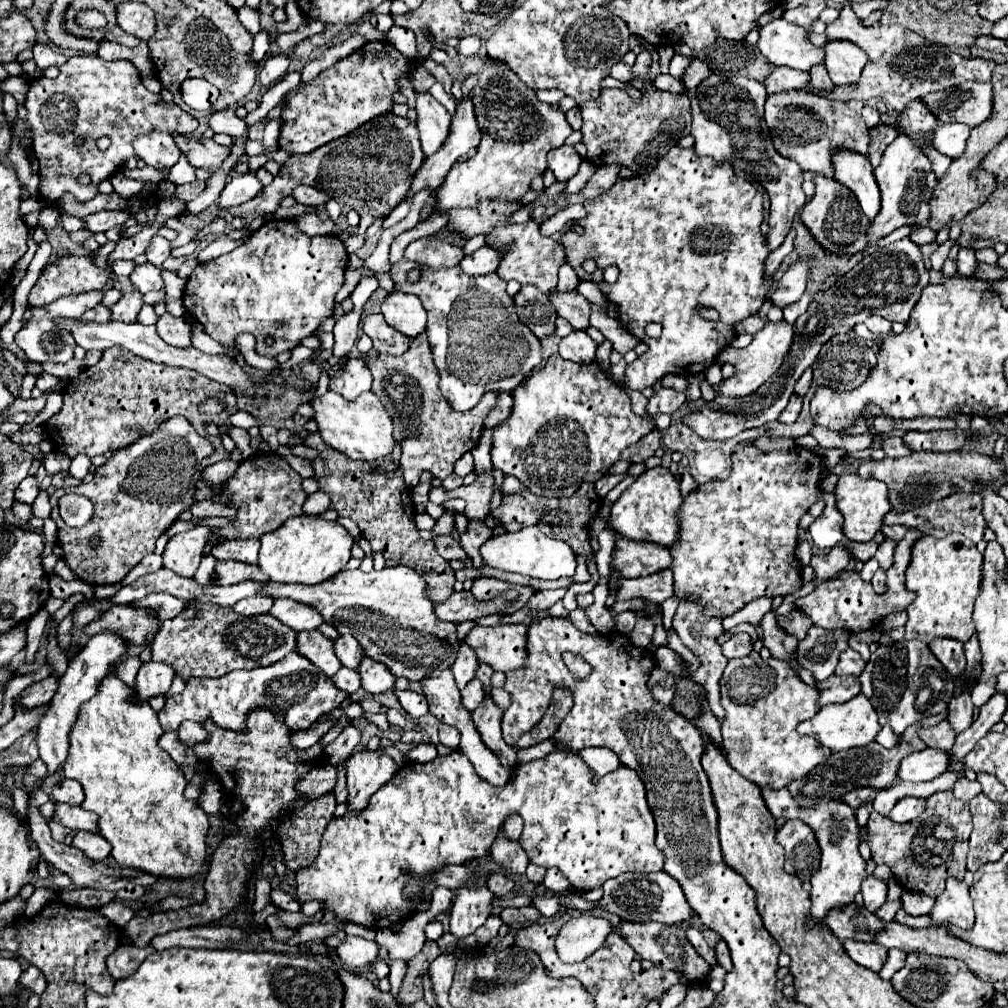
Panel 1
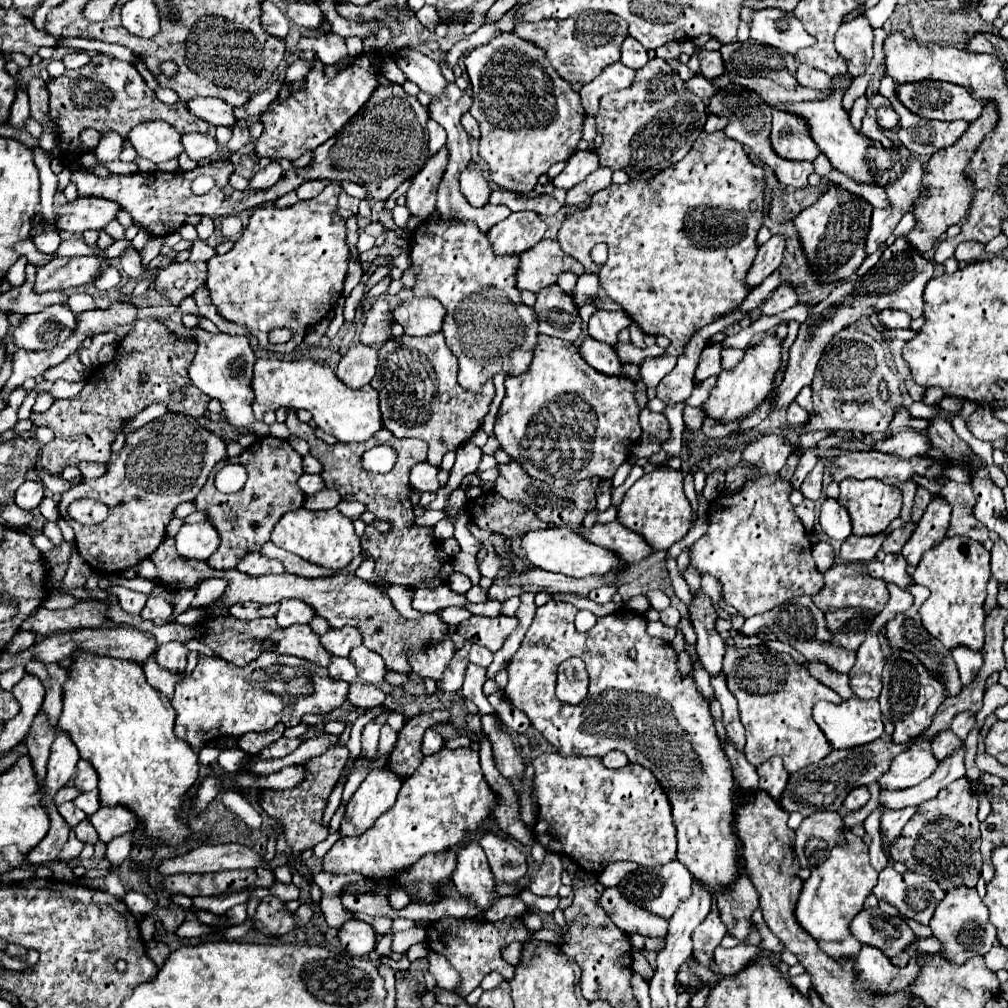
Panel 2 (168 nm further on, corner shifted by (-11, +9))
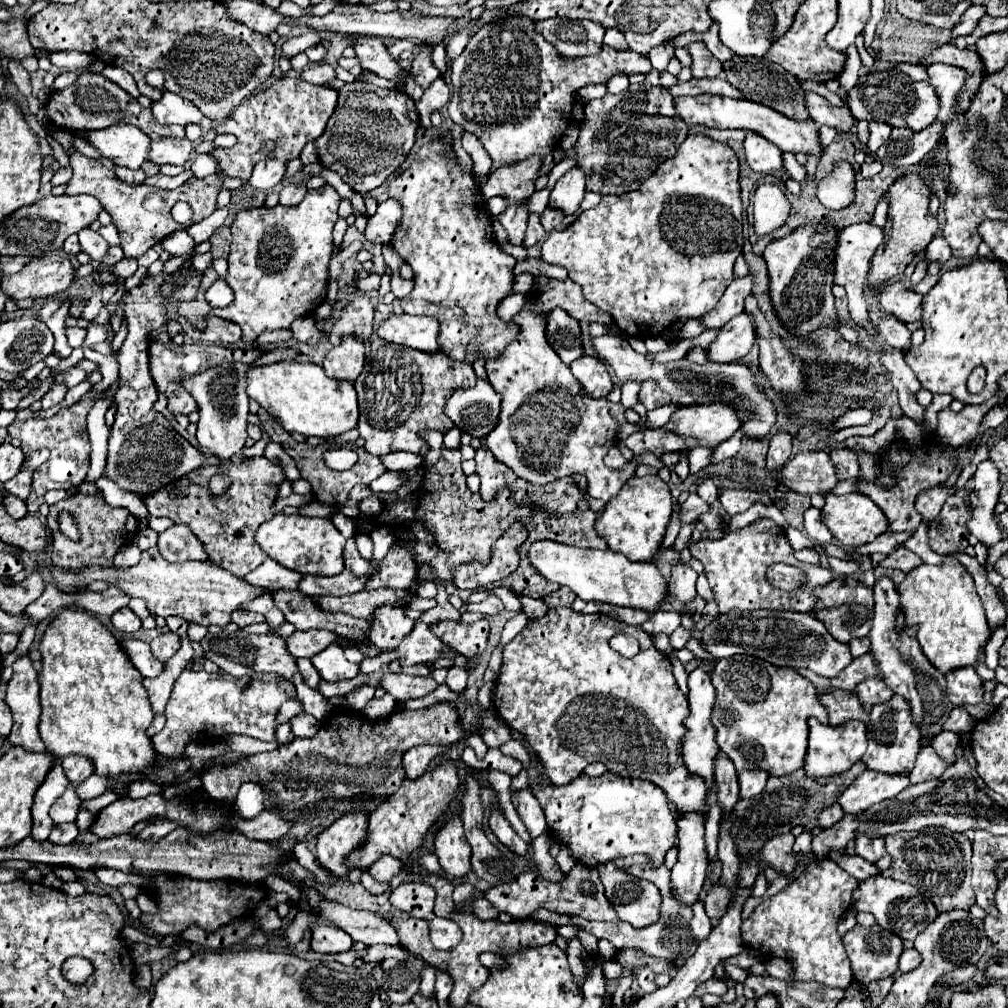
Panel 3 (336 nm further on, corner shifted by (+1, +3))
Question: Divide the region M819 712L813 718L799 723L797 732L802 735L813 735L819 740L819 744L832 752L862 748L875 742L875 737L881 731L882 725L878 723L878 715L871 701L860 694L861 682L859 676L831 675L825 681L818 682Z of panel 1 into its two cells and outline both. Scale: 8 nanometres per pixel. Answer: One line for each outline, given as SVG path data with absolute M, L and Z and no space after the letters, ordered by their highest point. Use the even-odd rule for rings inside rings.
M831 675L825 681L818 682L816 689L819 690L820 706L827 706L829 704L845 703L853 699L861 691L861 682L859 676L845 675L837 676Z
M857 694L853 699L840 704L820 706L819 712L813 718L799 723L797 732L802 735L813 735L819 744L832 752L862 748L875 742L875 737L881 731L882 725L878 723L878 715L871 701L862 694Z

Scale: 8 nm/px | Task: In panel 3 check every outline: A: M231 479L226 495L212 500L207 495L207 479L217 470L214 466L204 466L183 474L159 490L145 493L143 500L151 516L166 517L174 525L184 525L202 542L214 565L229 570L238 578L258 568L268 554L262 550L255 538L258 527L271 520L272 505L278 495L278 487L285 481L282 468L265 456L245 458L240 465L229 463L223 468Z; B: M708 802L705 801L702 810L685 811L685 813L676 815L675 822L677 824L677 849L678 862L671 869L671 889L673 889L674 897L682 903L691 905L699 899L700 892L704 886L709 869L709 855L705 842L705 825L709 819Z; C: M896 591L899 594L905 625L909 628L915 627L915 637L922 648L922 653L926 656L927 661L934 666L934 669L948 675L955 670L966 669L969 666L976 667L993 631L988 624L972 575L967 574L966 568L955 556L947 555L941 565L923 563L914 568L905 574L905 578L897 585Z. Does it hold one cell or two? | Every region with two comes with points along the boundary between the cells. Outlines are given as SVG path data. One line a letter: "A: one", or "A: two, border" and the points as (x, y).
A: one
B: one
C: one

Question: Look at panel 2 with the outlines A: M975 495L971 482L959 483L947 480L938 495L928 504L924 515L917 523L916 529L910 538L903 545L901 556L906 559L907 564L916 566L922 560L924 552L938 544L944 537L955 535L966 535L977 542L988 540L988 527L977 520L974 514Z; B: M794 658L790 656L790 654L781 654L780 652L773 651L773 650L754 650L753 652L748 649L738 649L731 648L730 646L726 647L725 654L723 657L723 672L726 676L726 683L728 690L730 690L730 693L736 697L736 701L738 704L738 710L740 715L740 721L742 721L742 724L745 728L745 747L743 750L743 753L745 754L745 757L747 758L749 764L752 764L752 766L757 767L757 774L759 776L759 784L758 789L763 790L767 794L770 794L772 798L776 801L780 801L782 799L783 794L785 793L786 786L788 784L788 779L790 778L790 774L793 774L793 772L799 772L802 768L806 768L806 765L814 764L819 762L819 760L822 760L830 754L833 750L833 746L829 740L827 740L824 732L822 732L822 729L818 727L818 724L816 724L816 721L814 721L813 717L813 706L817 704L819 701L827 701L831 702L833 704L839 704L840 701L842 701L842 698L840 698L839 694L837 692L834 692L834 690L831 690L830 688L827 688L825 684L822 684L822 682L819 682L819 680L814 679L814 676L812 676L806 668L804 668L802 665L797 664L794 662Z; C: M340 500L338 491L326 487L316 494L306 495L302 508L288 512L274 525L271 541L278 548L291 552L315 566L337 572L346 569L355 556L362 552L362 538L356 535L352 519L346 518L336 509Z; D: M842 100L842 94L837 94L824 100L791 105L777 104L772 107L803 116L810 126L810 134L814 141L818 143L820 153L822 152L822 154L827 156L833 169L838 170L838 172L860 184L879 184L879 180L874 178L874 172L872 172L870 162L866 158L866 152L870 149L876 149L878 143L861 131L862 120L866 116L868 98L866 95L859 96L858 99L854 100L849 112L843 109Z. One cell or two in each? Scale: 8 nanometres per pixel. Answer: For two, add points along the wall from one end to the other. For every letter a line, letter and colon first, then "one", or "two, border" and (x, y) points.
A: two, border (937, 495), (950, 507), (947, 534)
B: two, border (757, 767), (767, 759), (777, 756), (789, 774)
C: two, border (303, 507), (313, 511), (329, 509), (331, 507), (335, 508)
D: two, border (848, 112), (849, 121), (865, 136)

